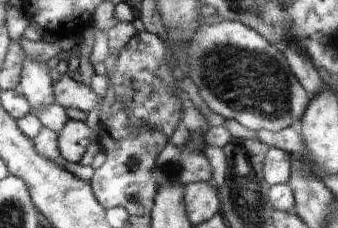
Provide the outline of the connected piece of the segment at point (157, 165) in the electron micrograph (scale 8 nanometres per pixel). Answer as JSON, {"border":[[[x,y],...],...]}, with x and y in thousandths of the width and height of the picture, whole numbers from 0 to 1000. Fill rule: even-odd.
{"border":[[[503,627],[459,697],[447,754],[464,829],[515,807],[547,820],[559,803],[615,798],[630,763],[598,667],[556,636],[521,645]]]}

